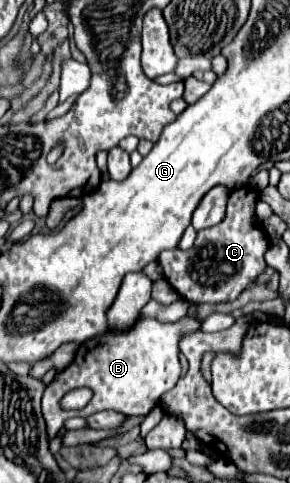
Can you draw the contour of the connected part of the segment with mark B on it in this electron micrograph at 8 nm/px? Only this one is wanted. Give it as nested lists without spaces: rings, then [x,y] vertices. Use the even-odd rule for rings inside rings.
[[[138,317],[128,329],[112,329],[94,339],[84,341],[74,361],[60,373],[56,373],[54,381],[46,387],[42,397],[42,411],[48,423],[50,439],[62,429],[62,423],[70,417],[88,417],[98,411],[120,411],[122,415],[146,415],[150,413],[162,393],[170,391],[182,375],[180,351],[176,347],[176,339],[184,331],[196,331],[200,323],[192,317],[184,317],[176,323],[162,323],[152,317]],[[78,387],[92,389],[92,399],[82,411],[66,411],[60,407],[60,399]]]

